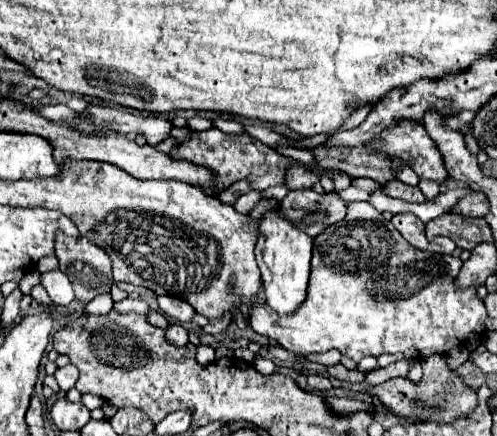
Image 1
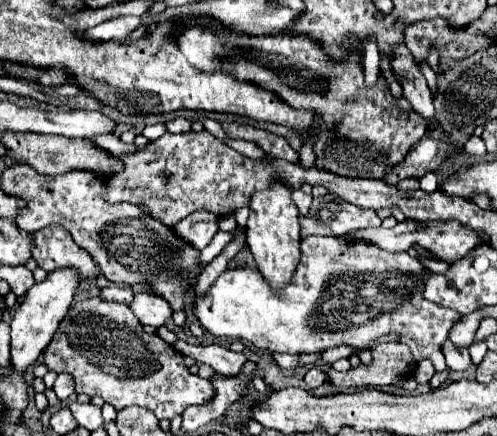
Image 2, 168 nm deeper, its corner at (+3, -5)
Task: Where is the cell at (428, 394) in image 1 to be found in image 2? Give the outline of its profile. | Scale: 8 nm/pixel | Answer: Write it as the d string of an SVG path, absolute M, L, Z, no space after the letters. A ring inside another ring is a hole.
M428 359L420 361L418 367L416 367L416 371L414 371L414 379L420 381L420 383L428 383L432 375L434 375L434 365Z

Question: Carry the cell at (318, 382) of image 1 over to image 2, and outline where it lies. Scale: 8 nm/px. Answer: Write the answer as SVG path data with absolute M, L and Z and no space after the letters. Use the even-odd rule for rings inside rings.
M312 367L306 375L304 375L304 381L310 385L310 387L318 387L326 381L326 373L320 369L320 367Z

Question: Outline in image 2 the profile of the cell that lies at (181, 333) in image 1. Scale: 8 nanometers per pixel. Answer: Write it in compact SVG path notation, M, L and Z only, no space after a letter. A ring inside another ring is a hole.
M178 341L174 347L182 355L188 355L188 357L200 361L200 363L206 363L206 365L214 367L214 371L218 375L236 375L236 373L240 373L240 369L248 361L244 353L234 353L234 351L224 349L220 345L194 347L194 345L188 345L186 341Z

